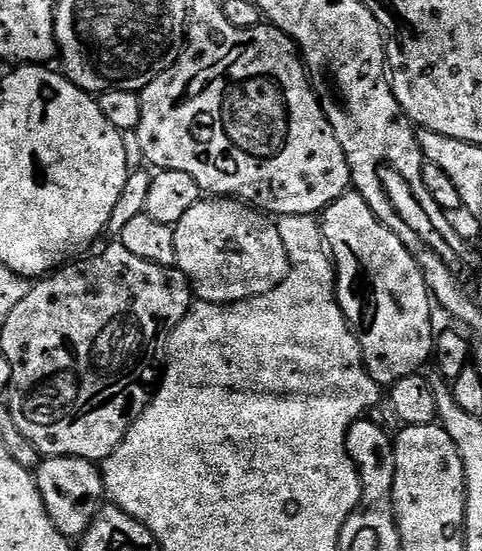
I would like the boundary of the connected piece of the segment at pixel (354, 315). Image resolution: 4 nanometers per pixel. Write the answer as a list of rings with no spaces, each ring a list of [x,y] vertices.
[[[357,192],[341,194],[328,209],[320,215],[322,238],[326,249],[334,259],[334,273],[338,280],[338,303],[344,312],[351,330],[358,337],[358,347],[362,349],[362,364],[368,376],[383,388],[395,386],[404,376],[419,373],[425,362],[431,361],[436,341],[436,329],[430,319],[432,295],[426,283],[424,272],[418,261],[400,244],[400,236],[393,234],[383,222],[368,208],[364,196]]]

